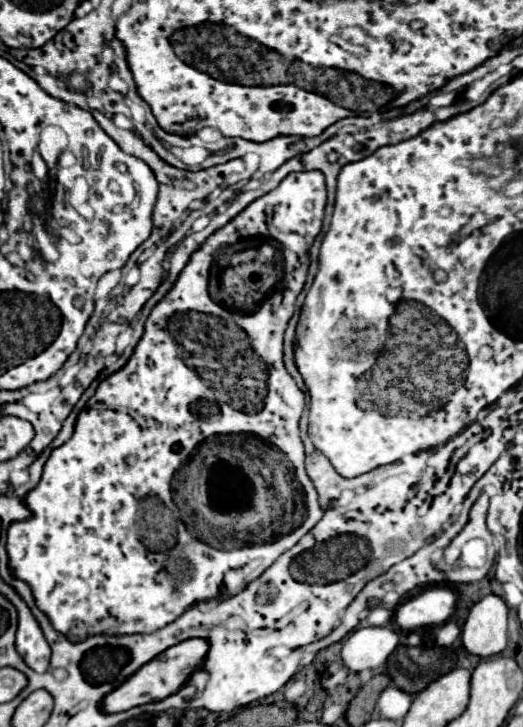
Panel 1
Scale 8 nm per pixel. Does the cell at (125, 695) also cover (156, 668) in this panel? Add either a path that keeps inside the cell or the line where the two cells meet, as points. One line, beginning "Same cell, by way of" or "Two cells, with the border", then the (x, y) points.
Same cell, by way of (144, 684)

